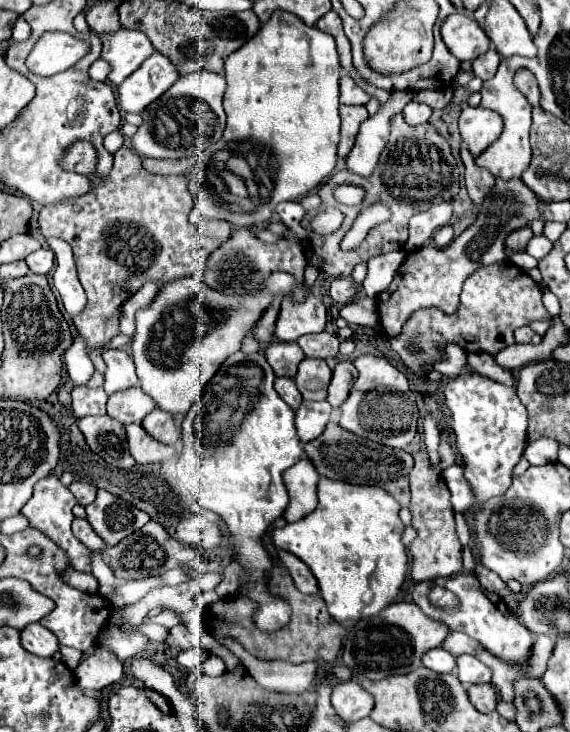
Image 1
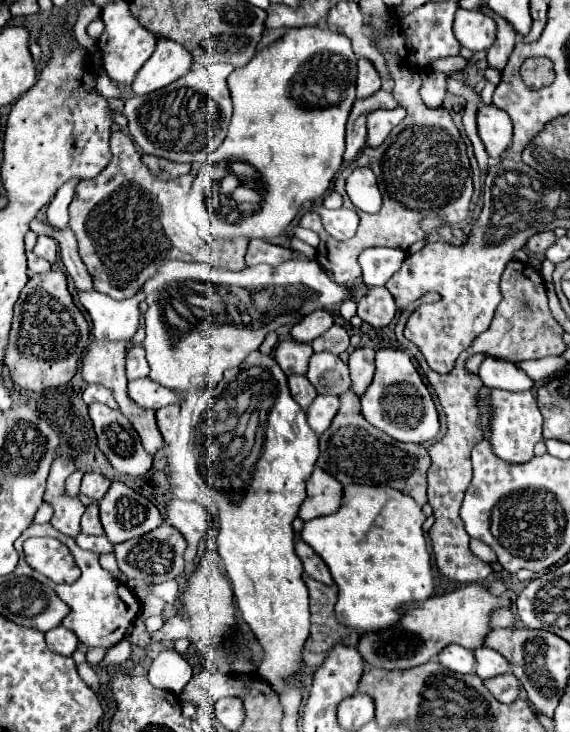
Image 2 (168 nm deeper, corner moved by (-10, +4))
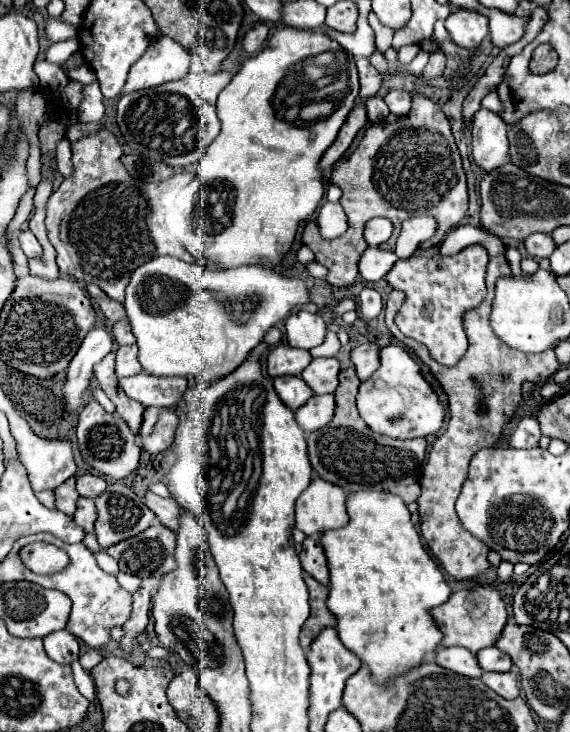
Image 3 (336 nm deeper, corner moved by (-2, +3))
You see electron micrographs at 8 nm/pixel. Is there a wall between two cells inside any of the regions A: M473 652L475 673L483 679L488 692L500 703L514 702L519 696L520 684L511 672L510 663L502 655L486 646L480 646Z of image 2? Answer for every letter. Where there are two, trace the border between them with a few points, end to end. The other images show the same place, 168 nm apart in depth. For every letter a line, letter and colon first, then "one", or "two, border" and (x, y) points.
A: two, border (511, 672), (505, 672), (483, 680)

